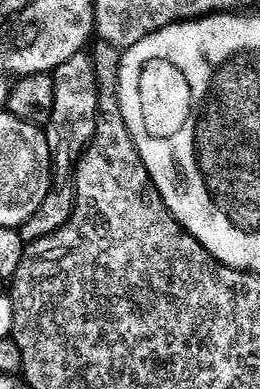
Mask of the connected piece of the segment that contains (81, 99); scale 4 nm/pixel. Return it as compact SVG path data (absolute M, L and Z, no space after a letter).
M86 51L79 52L69 62L56 68L55 101L51 122L46 129L47 144L53 153L53 183L51 193L33 218L29 218L17 229L24 245L37 242L57 230L61 230L69 222L71 210L75 206L75 181L73 173L76 163L83 151L91 142L91 133L95 130L95 118L99 113L99 86L94 61Z

